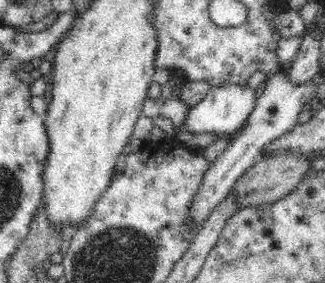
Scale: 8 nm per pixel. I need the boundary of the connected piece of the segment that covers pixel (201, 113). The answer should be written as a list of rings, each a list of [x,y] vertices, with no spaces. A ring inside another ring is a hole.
[[[248,85],[211,86],[204,98],[199,98],[186,117],[186,123],[179,127],[188,133],[212,133],[219,136],[232,136],[248,121],[254,107],[259,91],[254,91]]]

